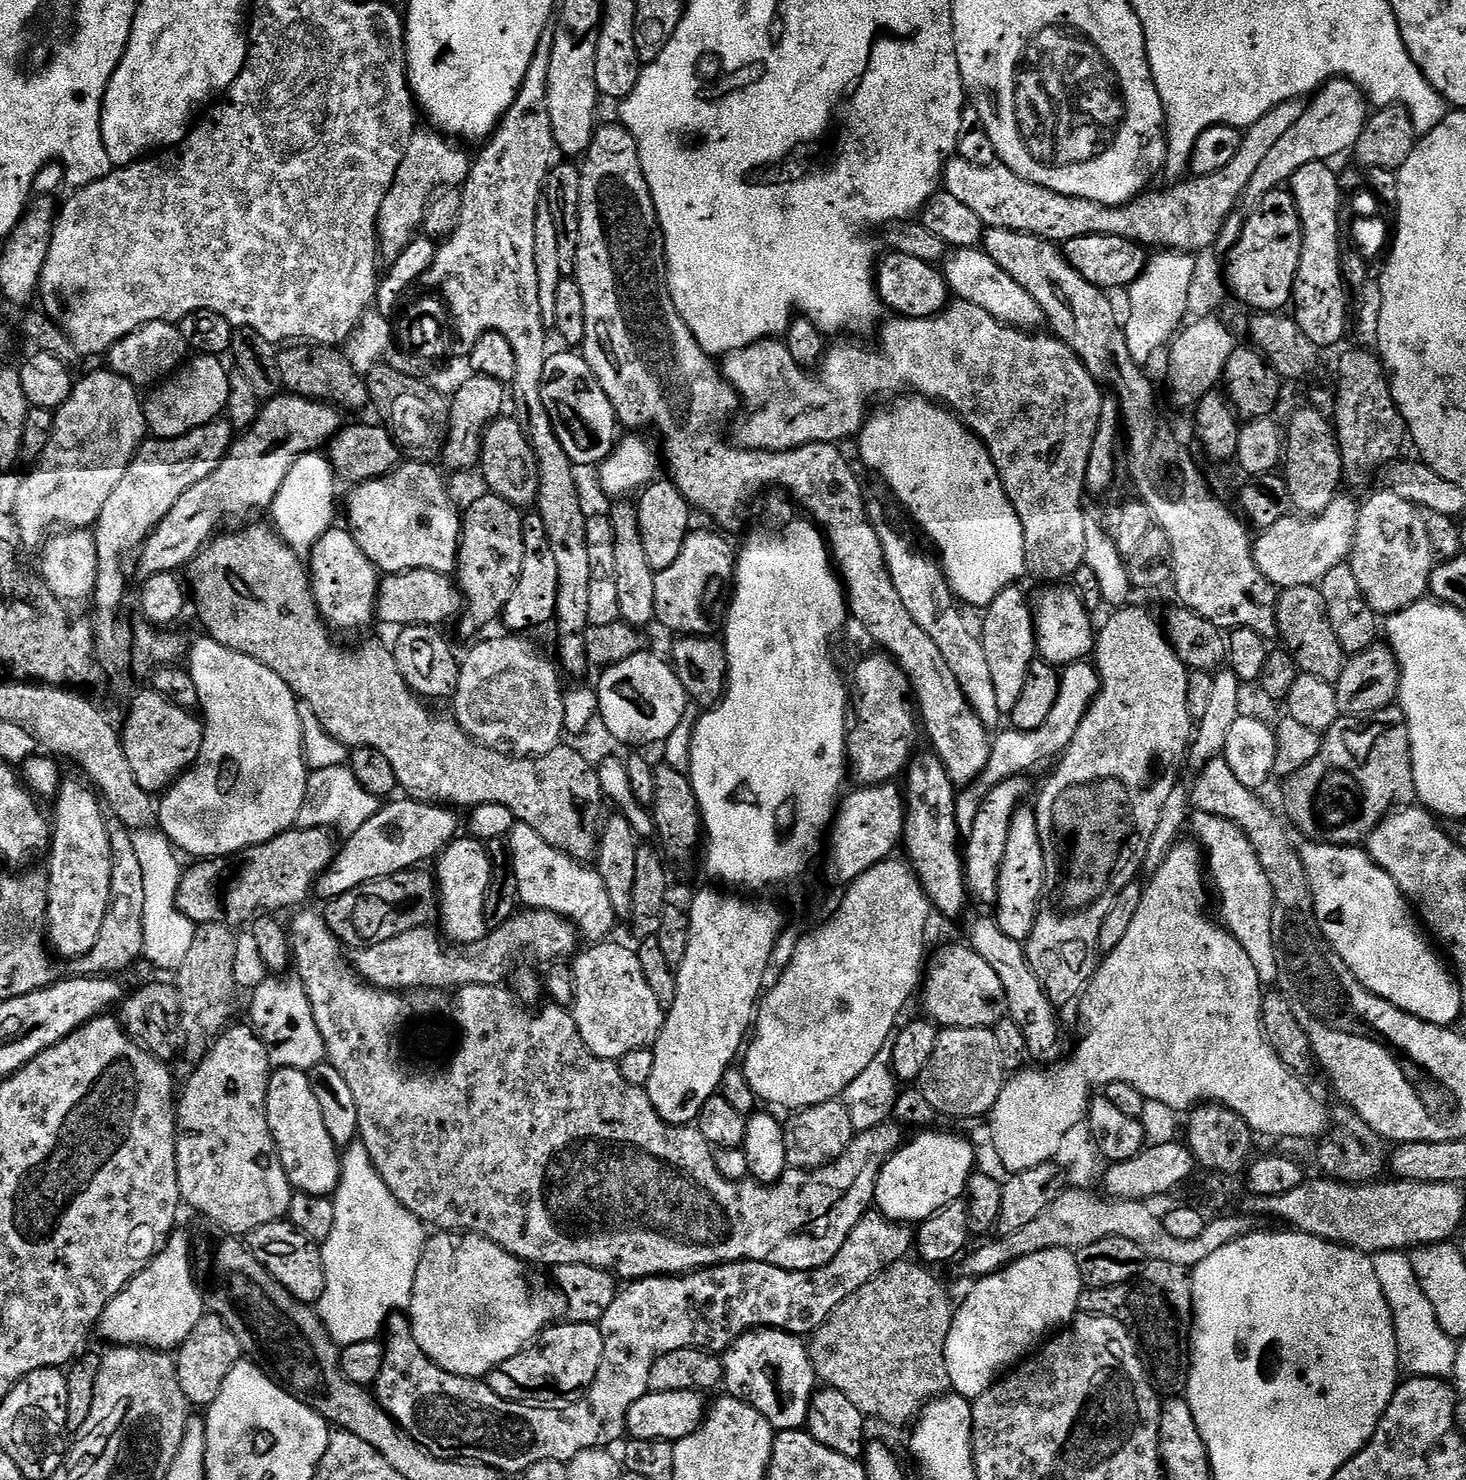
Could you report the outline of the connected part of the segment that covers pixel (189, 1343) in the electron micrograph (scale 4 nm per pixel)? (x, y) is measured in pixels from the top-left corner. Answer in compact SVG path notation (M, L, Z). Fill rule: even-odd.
M205 1314L194 1326L190 1338L180 1345L174 1356L178 1370L178 1382L182 1386L182 1394L186 1394L189 1405L207 1406L218 1398L218 1390L222 1390L222 1382L226 1382L226 1374L234 1370L234 1366L242 1359L242 1349L234 1330L222 1322L220 1316Z

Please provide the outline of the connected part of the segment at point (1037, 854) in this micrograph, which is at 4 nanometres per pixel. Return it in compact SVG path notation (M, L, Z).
M1024 806L1012 817L1012 825L1004 847L1004 861L1000 867L1000 877L996 883L994 919L1000 929L1010 938L1027 942L1034 930L1036 912L1040 909L1040 895L1044 889L1044 855L1038 834L1036 813Z

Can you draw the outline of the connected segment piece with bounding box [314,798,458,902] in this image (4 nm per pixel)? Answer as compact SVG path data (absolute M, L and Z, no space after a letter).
M411 798L403 799L393 799L388 802L393 802L393 804L385 803L374 814L374 818L370 818L370 822L363 824L362 830L358 830L353 836L347 837L343 841L345 844L339 845L331 866L316 881L314 892L317 897L321 896L321 901L333 900L342 894L350 894L350 890L354 890L363 884L369 884L375 880L387 880L388 877L399 872L415 869L417 866L423 865L420 864L423 860L430 859L429 861L431 861L433 858L439 857L440 853L448 847L448 844L457 838L455 816L457 813L451 807Z

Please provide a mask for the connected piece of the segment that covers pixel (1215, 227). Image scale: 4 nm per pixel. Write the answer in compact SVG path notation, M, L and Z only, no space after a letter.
M1297 98L1282 102L1271 108L1266 114L1262 114L1262 118L1258 118L1258 122L1243 129L1242 146L1238 146L1238 154L1234 154L1232 161L1223 170L1218 170L1218 174L1188 178L1183 182L1173 183L1169 192L1148 190L1129 204L1119 204L1116 208L1086 198L1058 194L1054 190L1043 188L1029 180L1023 180L1018 174L1014 174L1009 168L1003 166L978 166L959 158L949 159L942 173L942 184L946 191L954 194L954 198L958 198L966 206L970 206L970 210L974 210L980 221L989 229L1006 228L1010 231L1040 236L1044 240L1053 242L1067 242L1083 236L1121 236L1127 240L1135 240L1141 246L1153 244L1153 249L1156 250L1200 254L1203 248L1210 247L1212 243L1215 245L1219 241L1220 230L1229 216L1237 211L1236 203L1239 202L1240 196L1242 200L1242 197L1247 193L1250 178L1254 178L1254 173L1258 171L1258 166L1262 166L1266 154L1270 154L1274 142L1278 142L1278 138L1282 138L1282 134L1286 134L1286 130L1290 130L1290 126L1294 126L1294 122L1298 122L1298 118L1302 118L1305 107L1305 101Z

